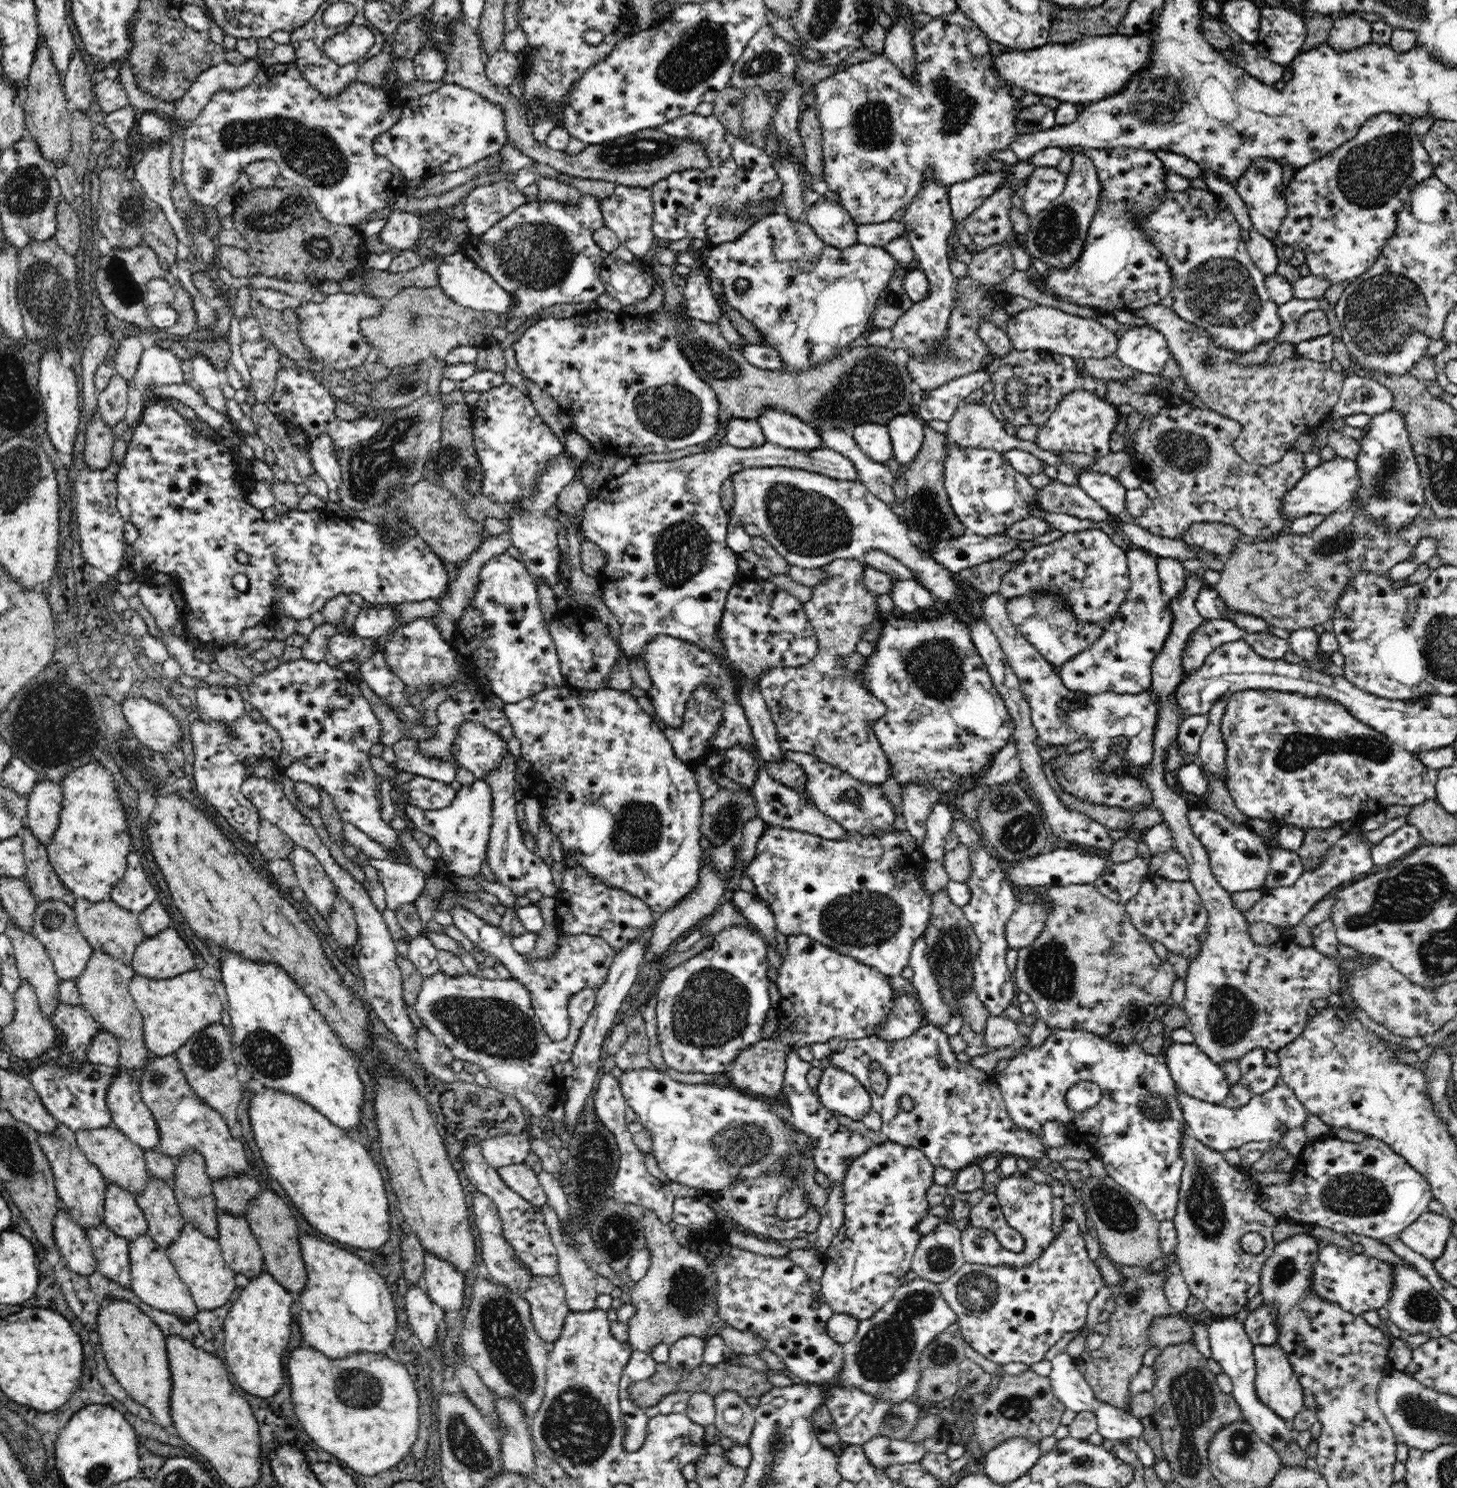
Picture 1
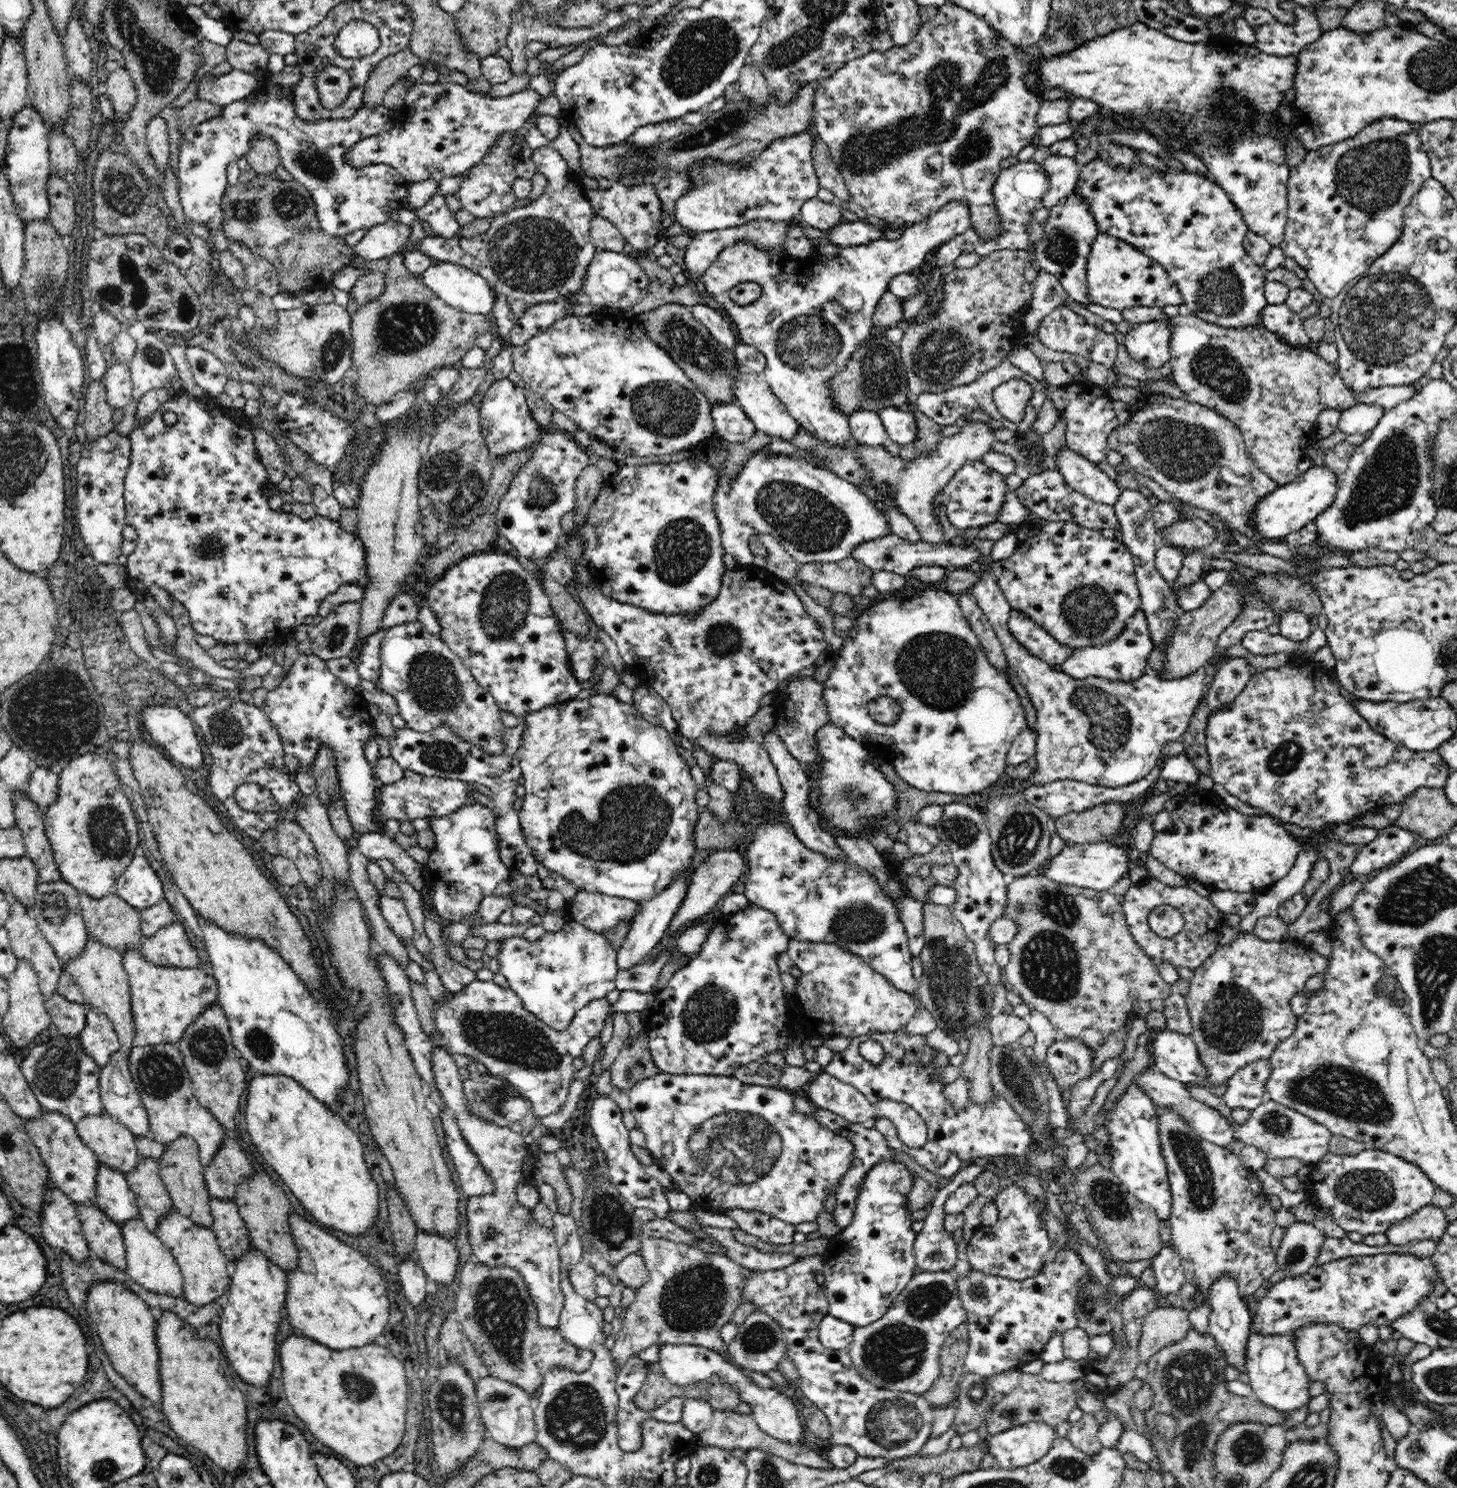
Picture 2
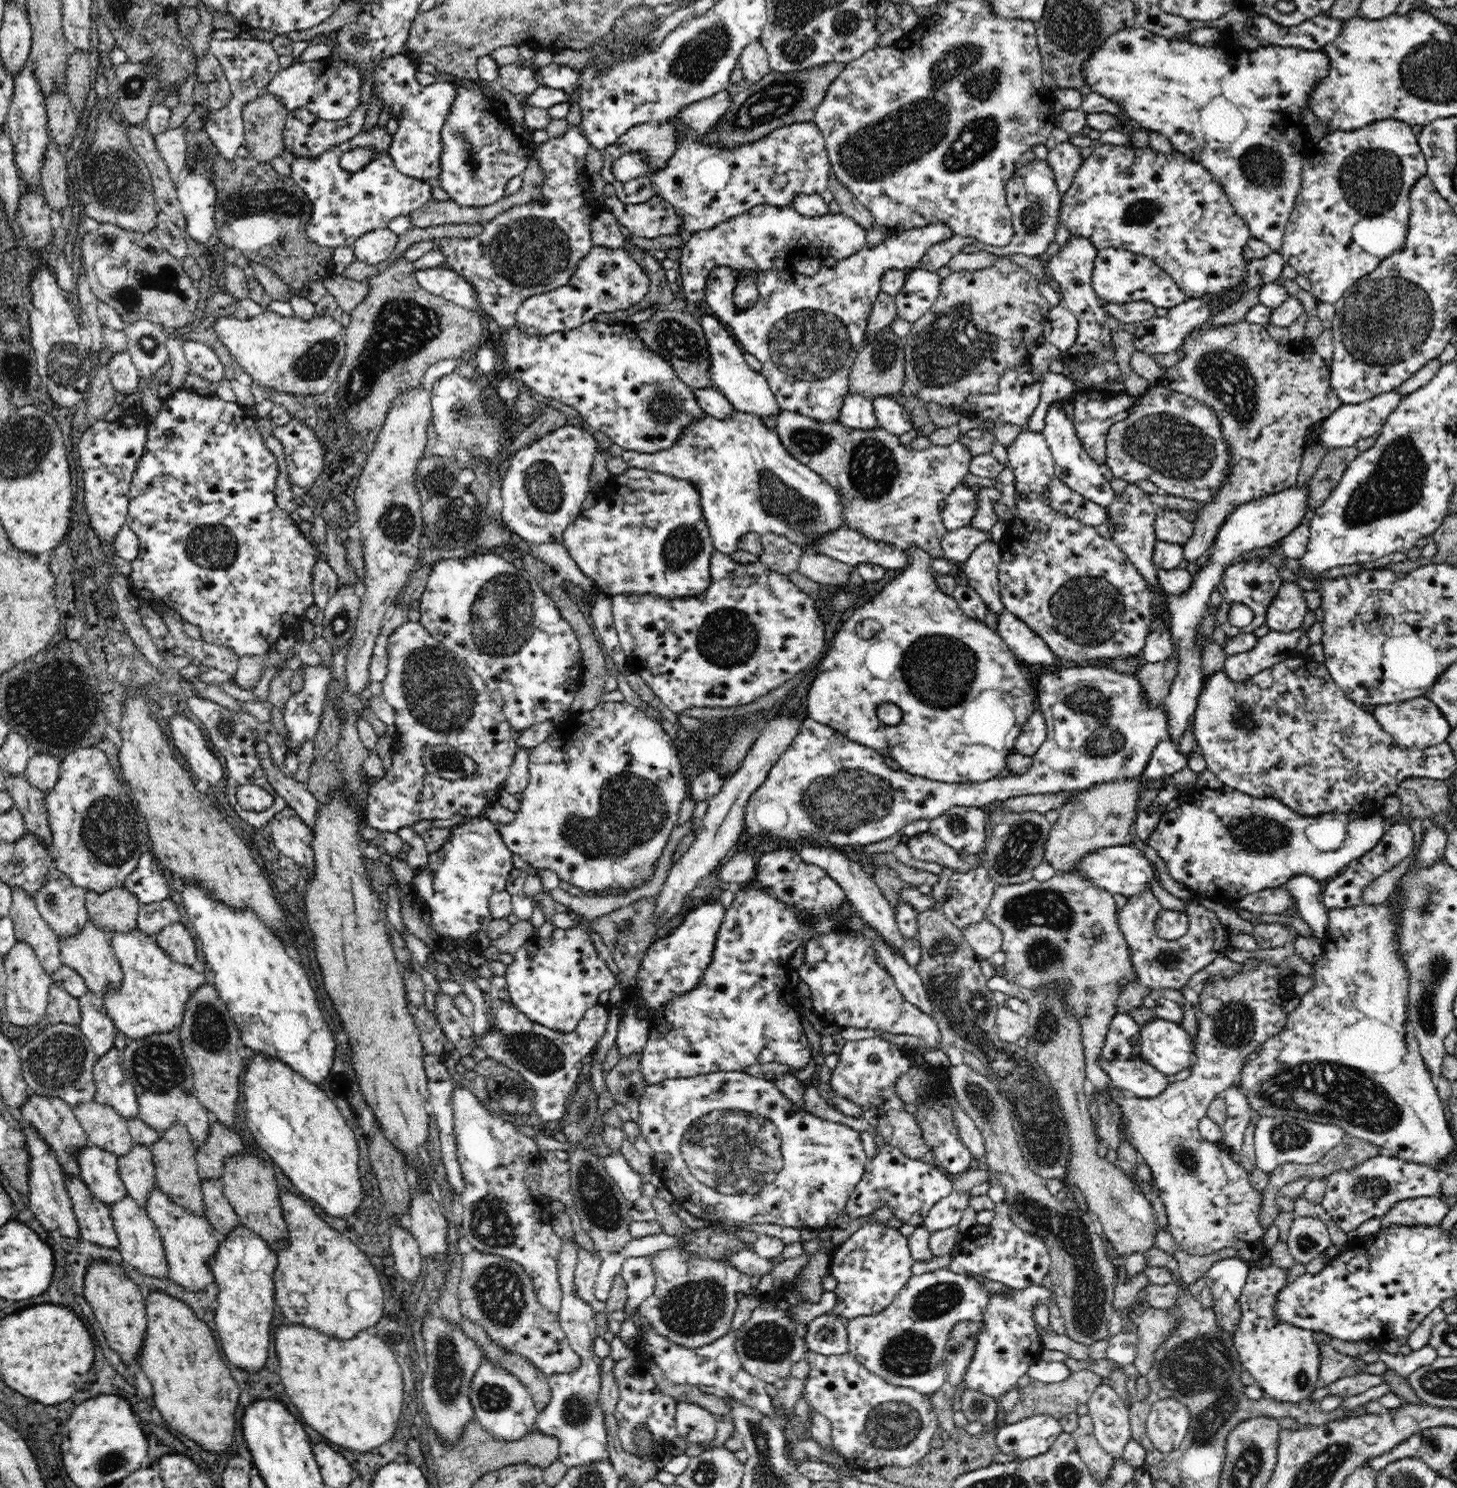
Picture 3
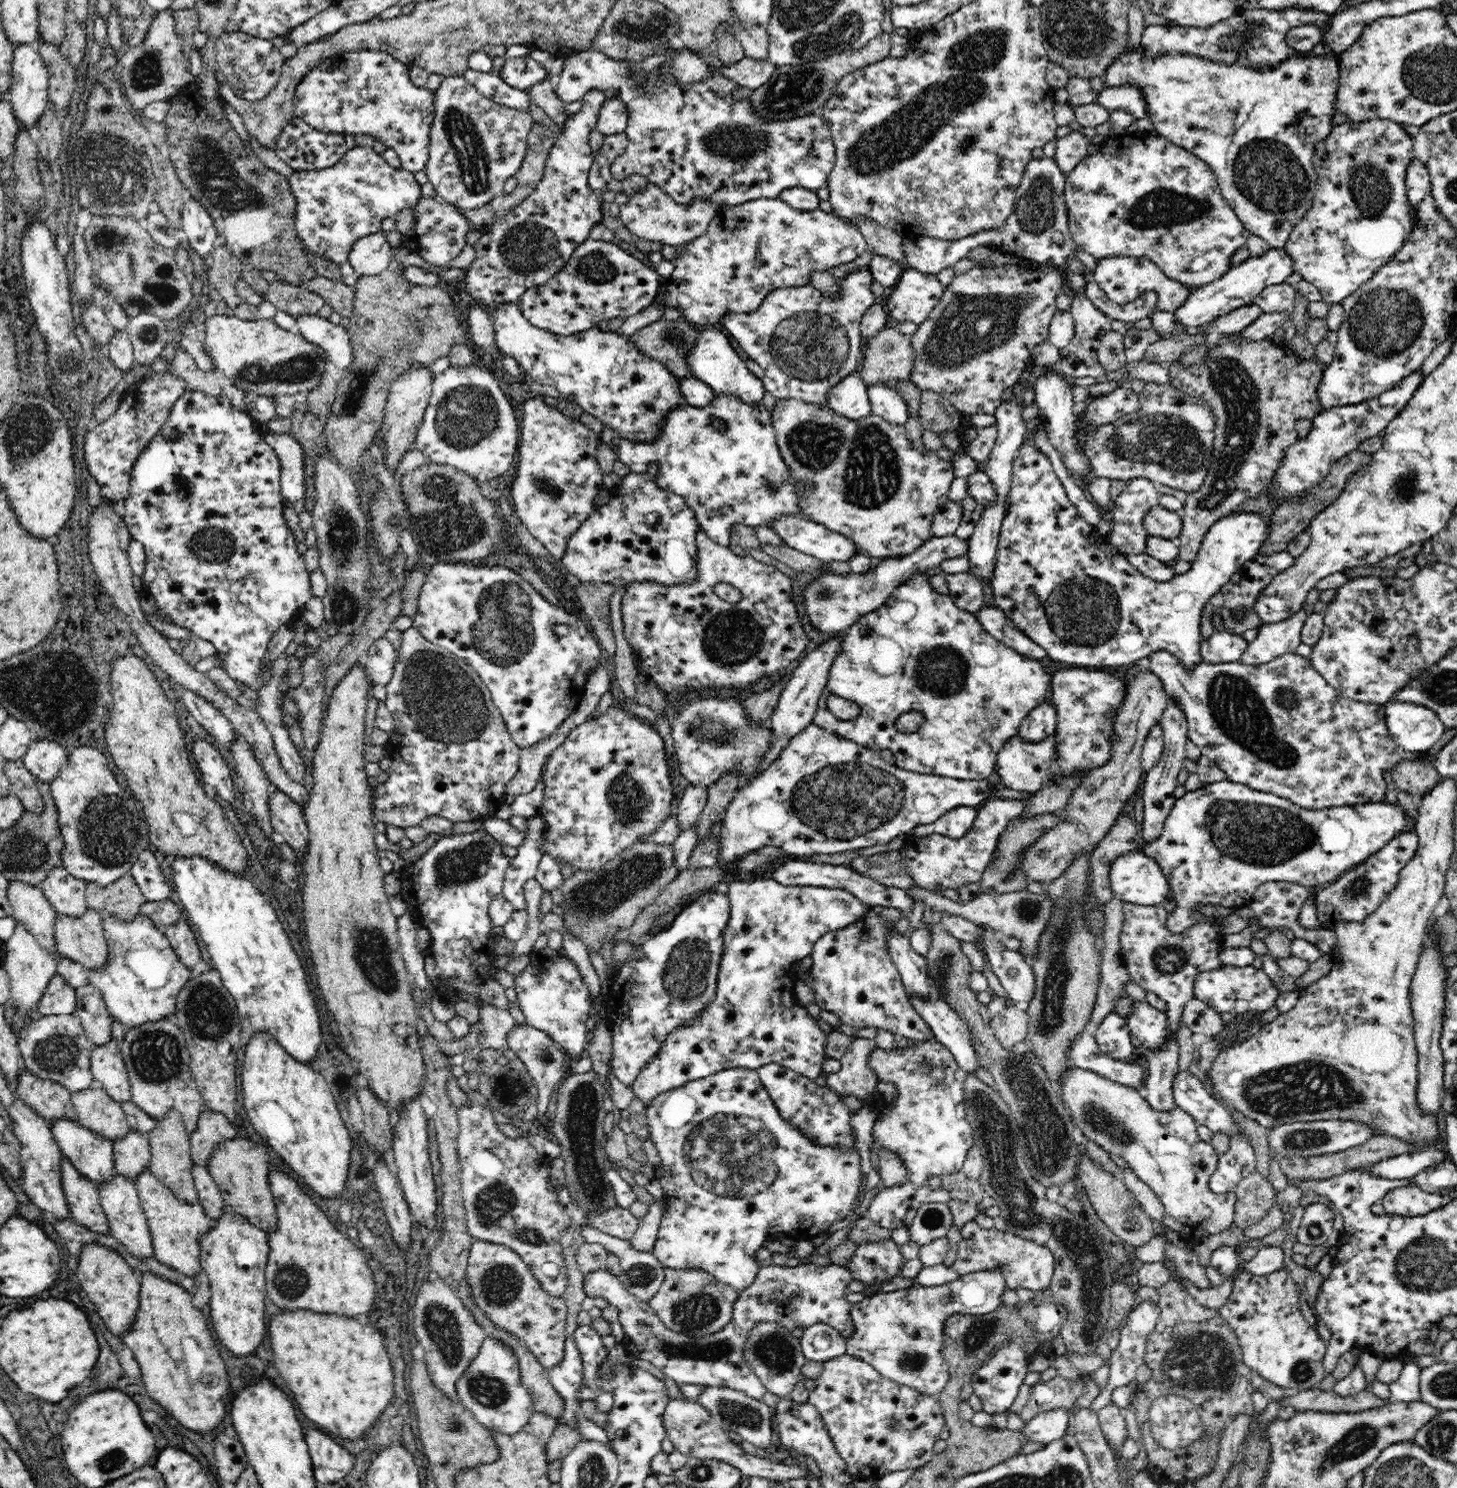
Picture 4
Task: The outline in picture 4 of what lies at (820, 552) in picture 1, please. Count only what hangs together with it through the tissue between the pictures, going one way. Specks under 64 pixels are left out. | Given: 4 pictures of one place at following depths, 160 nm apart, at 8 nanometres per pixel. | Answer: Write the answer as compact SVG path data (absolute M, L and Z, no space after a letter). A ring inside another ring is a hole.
M715 393L714 398L708 406L700 408L697 406L684 405L681 406L681 408L672 410L669 415L665 416L665 419L659 428L659 435L657 436L657 439L654 439L651 443L638 443L636 441L630 441L630 439L622 439L622 442L616 447L617 456L620 461L630 468L631 472L635 472L636 474L644 474L644 472L648 470L648 466L650 466L651 462L658 463L659 471L655 476L656 484L661 486L664 490L669 490L674 494L679 494L686 501L686 504L695 512L698 524L700 528L704 529L706 535L714 539L714 542L728 547L731 544L729 528L735 524L744 524L754 528L757 526L769 527L775 518L778 518L783 514L802 515L802 517L807 518L807 516L803 516L803 512L801 512L800 508L803 484L793 482L793 478L789 475L788 467L786 466L777 445L777 436L775 435L775 430L770 416L771 414L768 413L768 410L764 407L762 402L753 402L748 404L740 401L738 397L732 394ZM712 417L714 417L714 419L722 419L722 421L726 423L726 426L724 426L722 430L717 430L717 428L714 428L711 425Z

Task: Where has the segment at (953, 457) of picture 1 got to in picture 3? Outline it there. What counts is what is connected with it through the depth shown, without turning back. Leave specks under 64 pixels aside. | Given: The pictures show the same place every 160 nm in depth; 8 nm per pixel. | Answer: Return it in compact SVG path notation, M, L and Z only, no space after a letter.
M962 482L945 498L941 519L947 531L969 526L977 511L977 491Z

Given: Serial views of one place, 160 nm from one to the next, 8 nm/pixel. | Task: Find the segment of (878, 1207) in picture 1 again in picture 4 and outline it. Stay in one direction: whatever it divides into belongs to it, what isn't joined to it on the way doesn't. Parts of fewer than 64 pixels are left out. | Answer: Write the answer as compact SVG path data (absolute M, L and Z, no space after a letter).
M888 1238L880 1242L858 1244L846 1269L850 1271L852 1280L860 1280L867 1285L862 1293L866 1297L871 1297L879 1292L878 1286L872 1284L892 1280L905 1262L898 1244Z

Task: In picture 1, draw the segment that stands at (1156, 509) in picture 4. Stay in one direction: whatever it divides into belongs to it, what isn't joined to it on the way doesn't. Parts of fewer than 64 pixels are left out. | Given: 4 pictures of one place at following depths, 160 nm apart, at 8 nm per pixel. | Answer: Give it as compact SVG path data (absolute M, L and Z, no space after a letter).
M1195 522L1183 532L1181 539L1193 547L1197 546L1220 558L1227 558L1236 541L1246 538L1231 524Z

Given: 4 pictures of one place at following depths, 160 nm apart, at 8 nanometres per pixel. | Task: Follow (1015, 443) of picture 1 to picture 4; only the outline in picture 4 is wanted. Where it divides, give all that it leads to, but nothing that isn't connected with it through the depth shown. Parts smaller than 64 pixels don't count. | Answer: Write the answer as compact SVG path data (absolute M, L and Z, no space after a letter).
M787 398L776 399L771 422L789 475L793 482L803 484L800 505L803 516L851 538L857 548L875 561L912 554L922 543L934 537L931 524L940 508L938 500L948 495L954 479L952 457L944 460L933 452L918 452L906 436L904 425L892 425L872 413L850 419L836 413L828 405L818 406Z

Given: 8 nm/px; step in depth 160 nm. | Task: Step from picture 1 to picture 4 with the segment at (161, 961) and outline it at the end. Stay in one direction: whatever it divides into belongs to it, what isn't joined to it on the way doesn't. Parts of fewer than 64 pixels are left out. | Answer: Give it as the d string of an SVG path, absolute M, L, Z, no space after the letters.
M180 920L174 924L160 927L164 931L166 938L170 941L171 947L178 955L178 959L189 969L193 969L202 956L194 932L186 921Z

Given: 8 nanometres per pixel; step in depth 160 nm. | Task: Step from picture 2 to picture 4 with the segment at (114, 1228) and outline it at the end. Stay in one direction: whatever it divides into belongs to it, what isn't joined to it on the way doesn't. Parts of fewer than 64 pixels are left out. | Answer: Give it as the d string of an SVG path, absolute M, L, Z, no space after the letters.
M66 1157L61 1158L61 1183L71 1218L94 1232L108 1235L108 1220L99 1202L96 1183L80 1173Z

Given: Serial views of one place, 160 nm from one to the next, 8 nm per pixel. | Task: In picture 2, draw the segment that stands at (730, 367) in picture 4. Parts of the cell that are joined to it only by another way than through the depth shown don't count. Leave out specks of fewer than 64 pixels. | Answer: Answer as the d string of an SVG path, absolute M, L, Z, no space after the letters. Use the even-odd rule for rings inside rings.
M696 304L689 308L696 320L699 320L710 331L718 344L728 352L734 353L739 339L732 323L709 305ZM740 367L733 391L738 406L744 409L757 430L789 442L802 427L790 416L762 374L744 372Z

